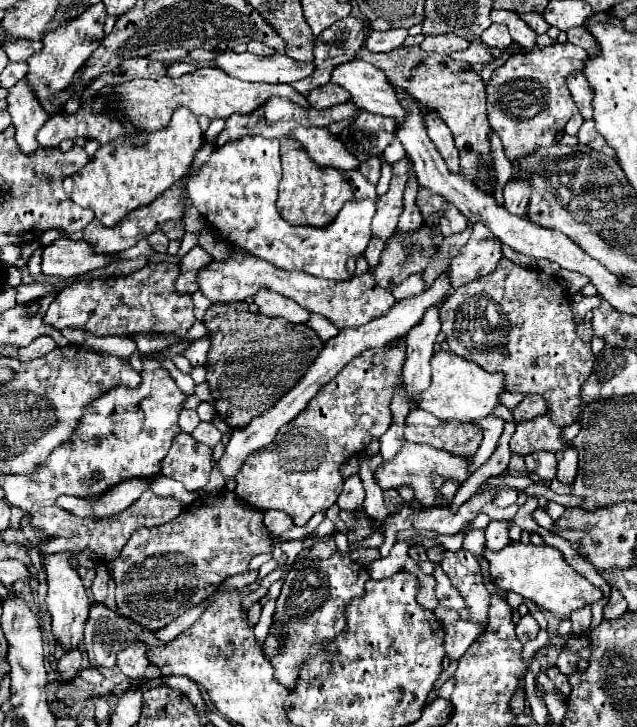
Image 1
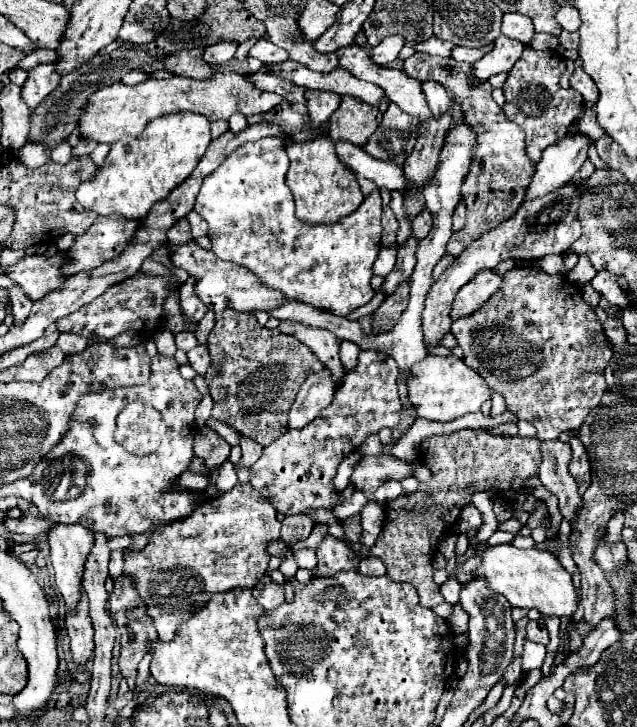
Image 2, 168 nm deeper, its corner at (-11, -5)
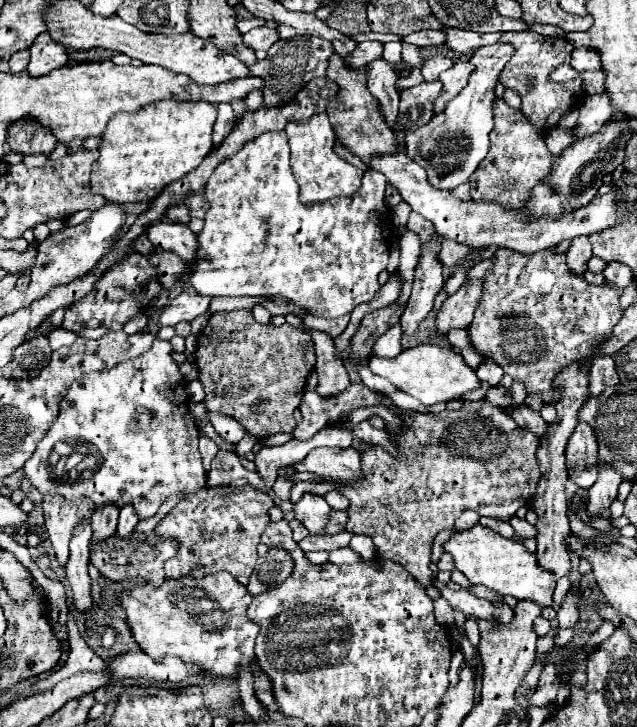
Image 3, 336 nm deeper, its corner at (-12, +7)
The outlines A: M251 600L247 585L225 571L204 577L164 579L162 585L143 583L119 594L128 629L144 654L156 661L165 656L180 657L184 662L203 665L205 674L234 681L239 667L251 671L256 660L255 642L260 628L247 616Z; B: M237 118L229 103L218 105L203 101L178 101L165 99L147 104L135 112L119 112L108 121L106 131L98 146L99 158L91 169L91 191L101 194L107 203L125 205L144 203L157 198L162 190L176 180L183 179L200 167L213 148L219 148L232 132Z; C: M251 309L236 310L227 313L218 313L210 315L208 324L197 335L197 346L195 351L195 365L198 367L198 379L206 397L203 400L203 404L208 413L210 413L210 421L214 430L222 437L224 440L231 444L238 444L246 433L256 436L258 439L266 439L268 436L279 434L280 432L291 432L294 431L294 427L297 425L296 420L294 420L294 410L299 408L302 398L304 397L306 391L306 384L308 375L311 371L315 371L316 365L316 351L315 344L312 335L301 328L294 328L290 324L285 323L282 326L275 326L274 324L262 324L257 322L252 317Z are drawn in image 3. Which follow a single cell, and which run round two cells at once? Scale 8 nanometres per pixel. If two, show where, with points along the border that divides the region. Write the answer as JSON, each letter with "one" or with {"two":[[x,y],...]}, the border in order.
{"A":"one","B":{"two":[[217,105],[216,116],[212,126],[212,145],[214,147]]},"C":{"two":[[210,413],[223,413],[233,417],[247,432]]}}

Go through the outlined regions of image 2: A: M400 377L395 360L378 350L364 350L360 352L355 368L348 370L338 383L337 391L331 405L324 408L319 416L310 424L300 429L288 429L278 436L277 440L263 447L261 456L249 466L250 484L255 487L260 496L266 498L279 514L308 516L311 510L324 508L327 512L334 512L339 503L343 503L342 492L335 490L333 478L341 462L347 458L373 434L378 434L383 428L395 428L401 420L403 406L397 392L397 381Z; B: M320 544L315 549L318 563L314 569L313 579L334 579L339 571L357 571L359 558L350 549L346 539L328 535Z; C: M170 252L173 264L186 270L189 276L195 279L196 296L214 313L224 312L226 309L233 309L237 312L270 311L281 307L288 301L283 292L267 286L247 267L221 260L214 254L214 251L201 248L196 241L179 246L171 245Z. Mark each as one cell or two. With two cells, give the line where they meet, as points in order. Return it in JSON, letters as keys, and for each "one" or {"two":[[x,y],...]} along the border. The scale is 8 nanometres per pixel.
{"A":"one","B":"one","C":"one"}

